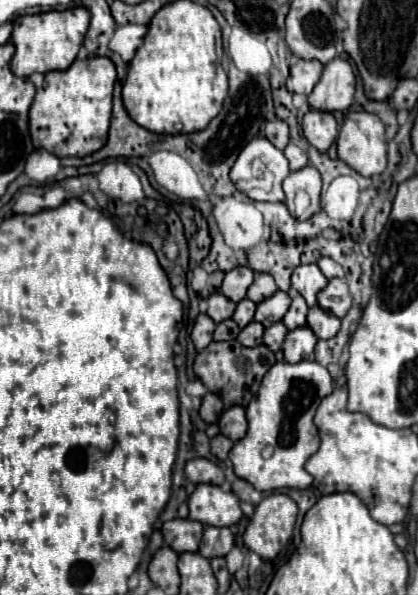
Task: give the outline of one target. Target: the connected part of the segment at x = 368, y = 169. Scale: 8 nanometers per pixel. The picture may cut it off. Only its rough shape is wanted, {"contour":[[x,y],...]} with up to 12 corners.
{"contour":[[349,112],[337,158],[361,176],[387,166],[385,128]]}

